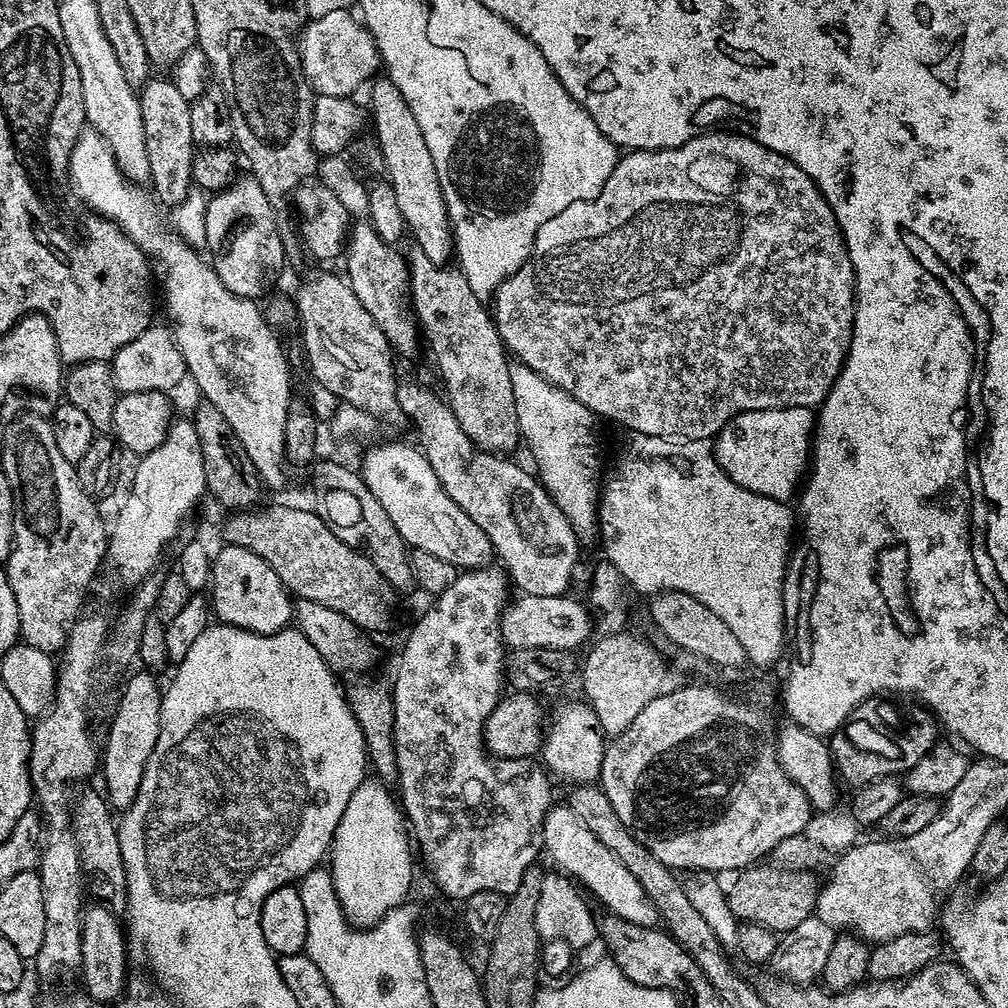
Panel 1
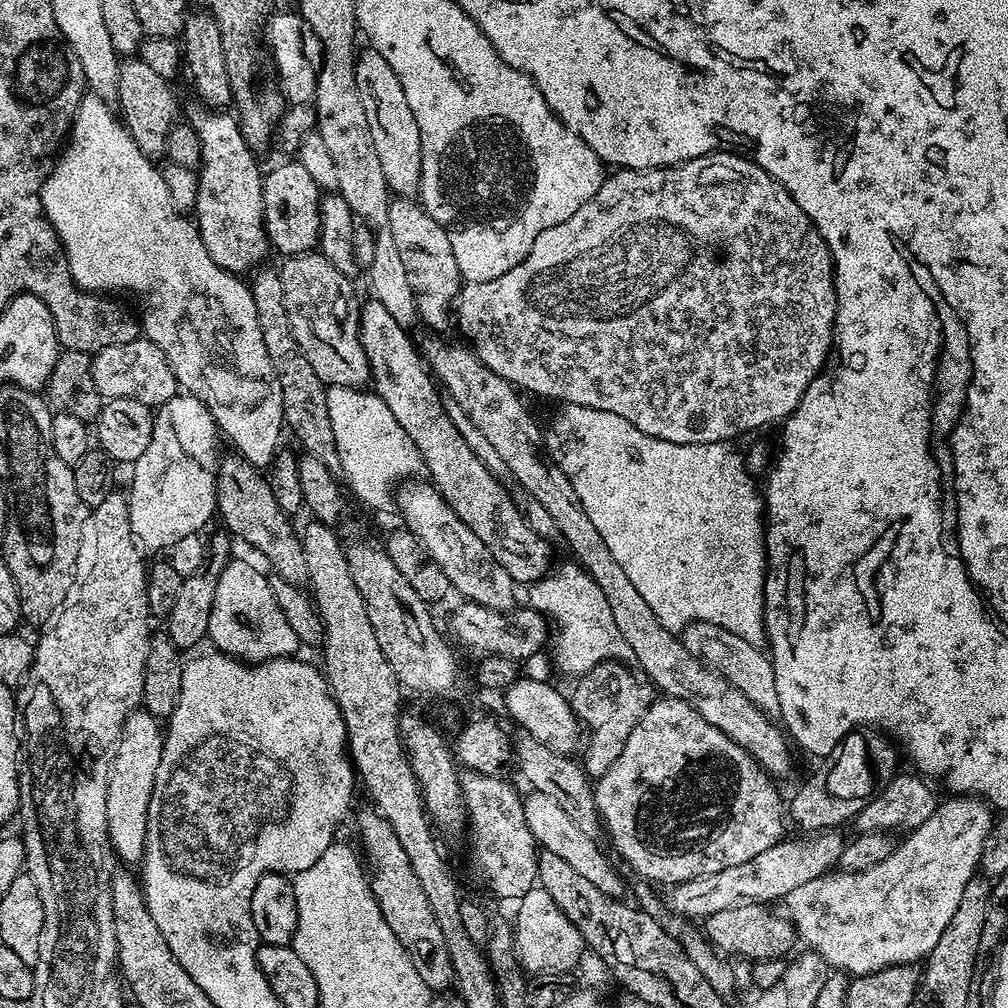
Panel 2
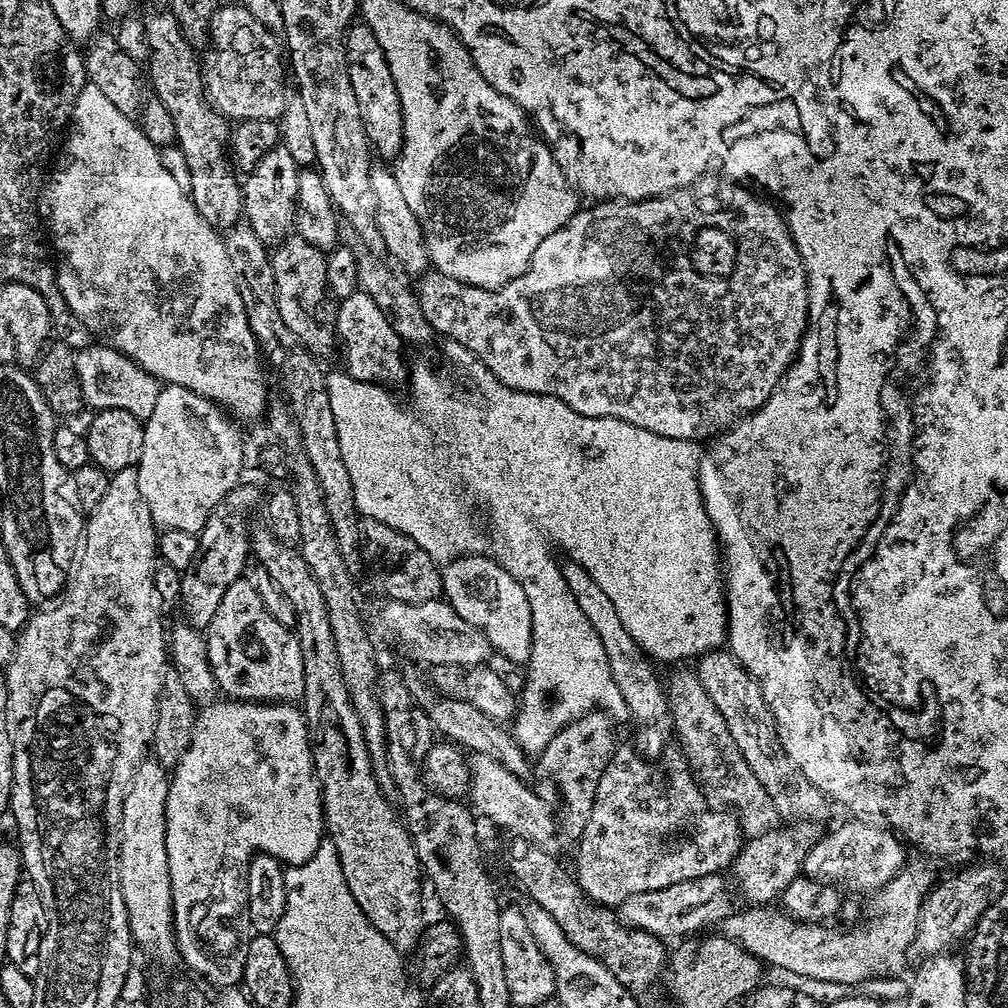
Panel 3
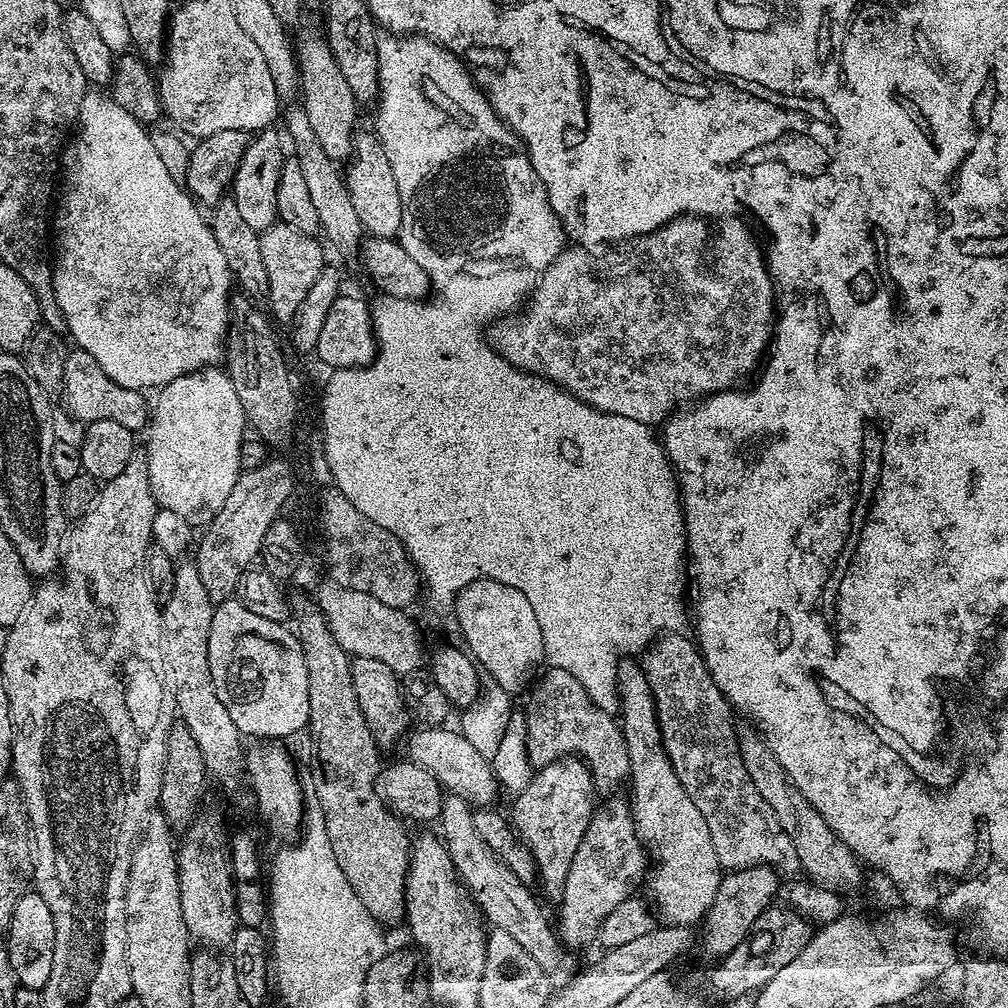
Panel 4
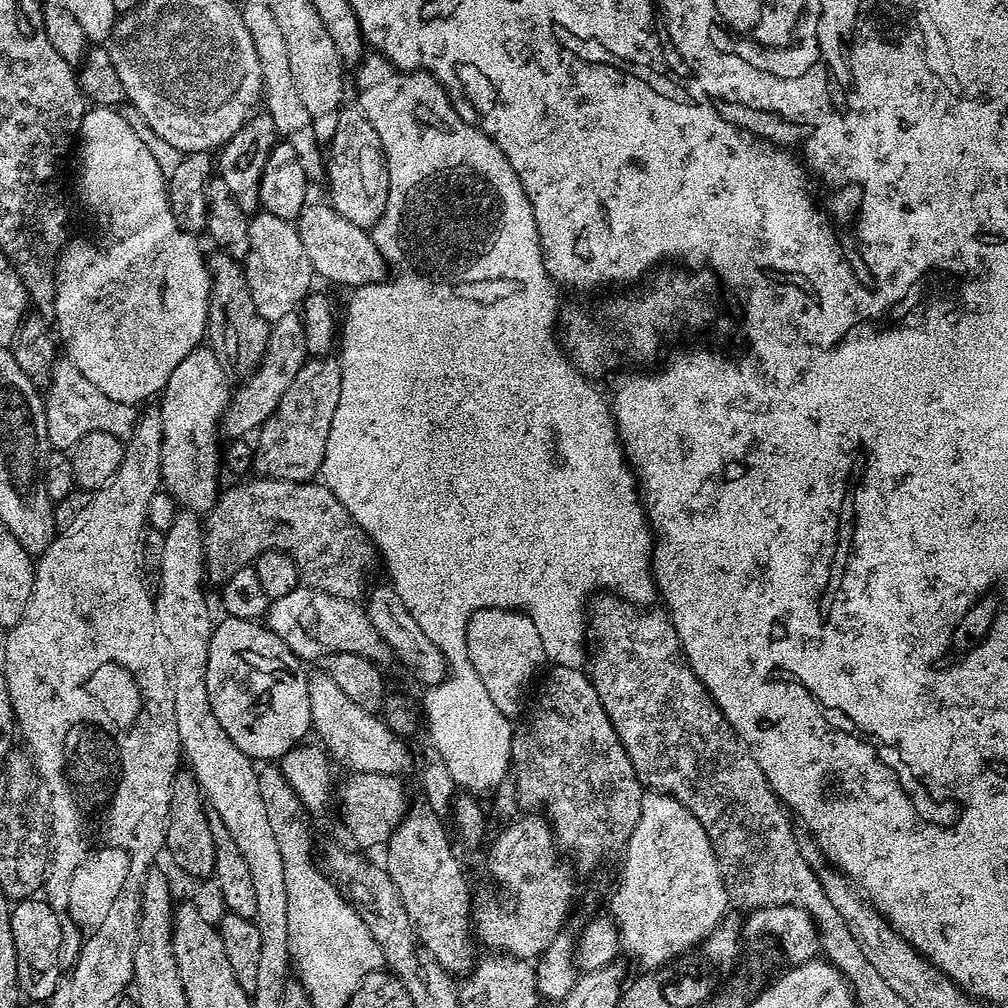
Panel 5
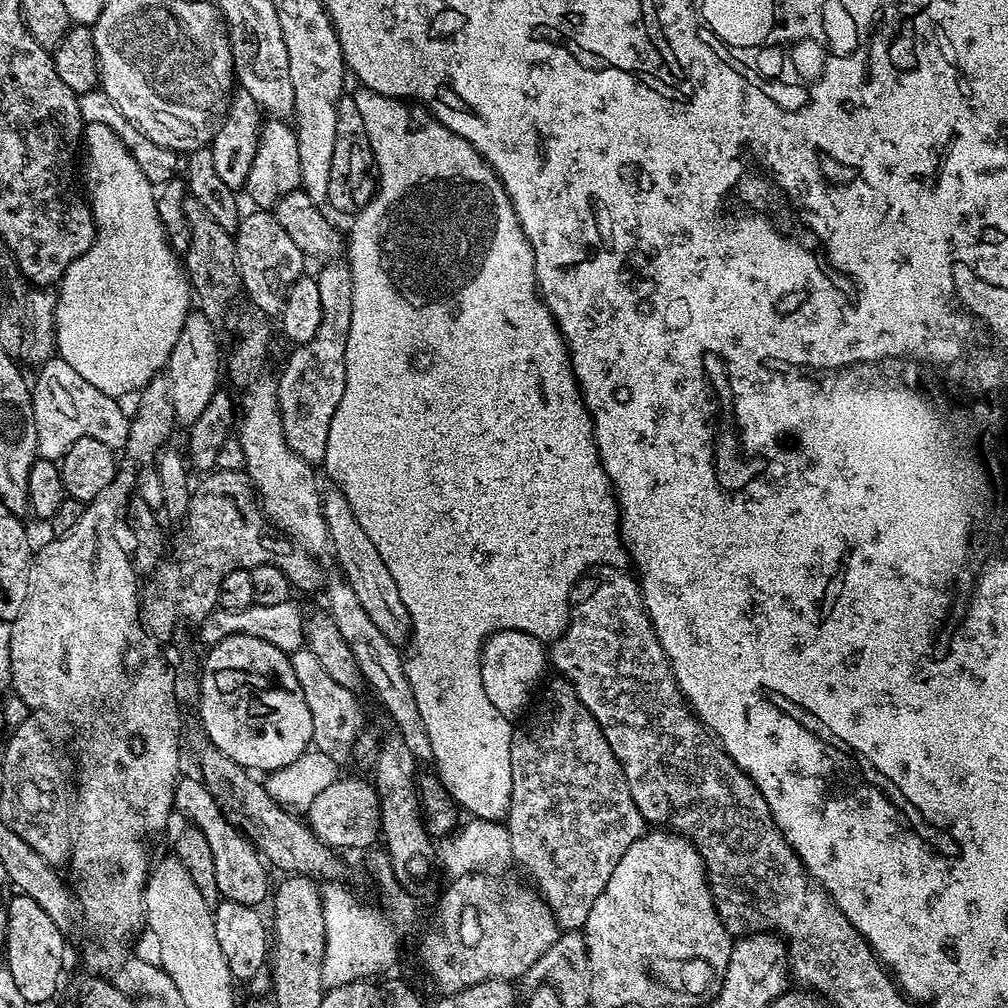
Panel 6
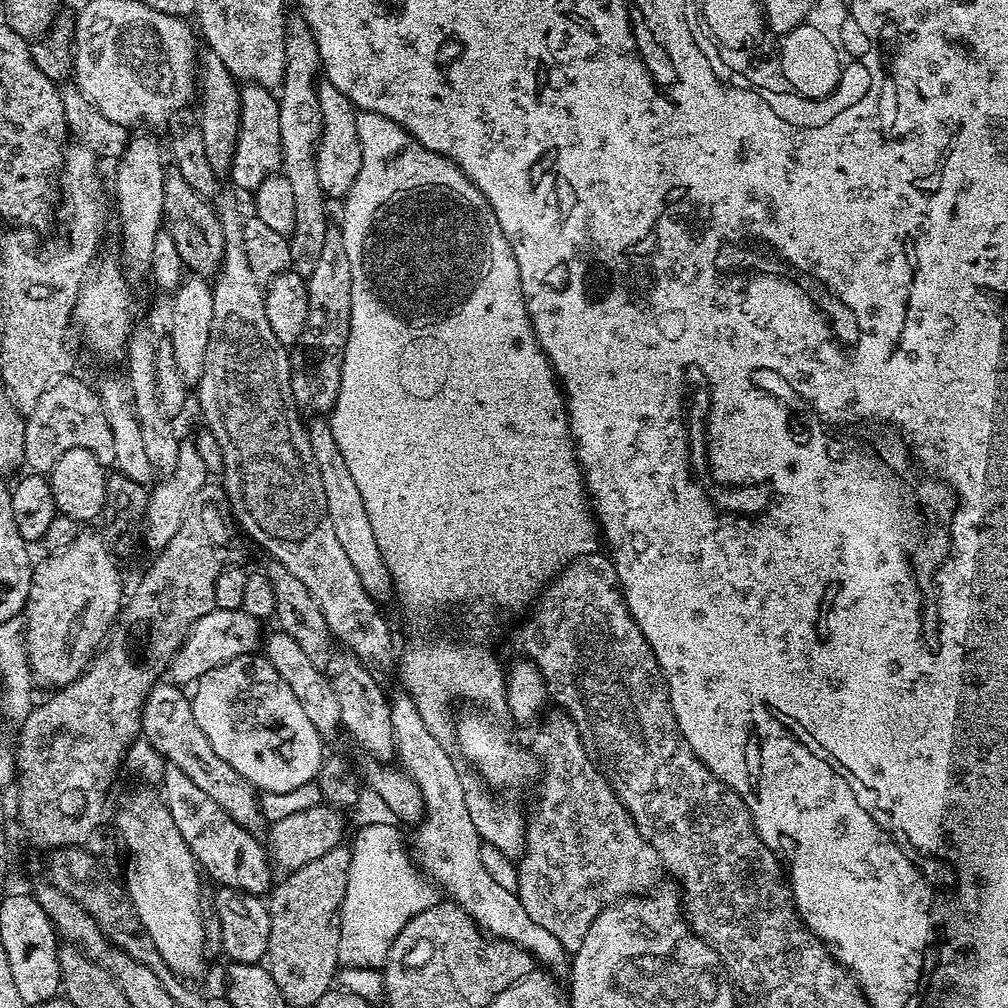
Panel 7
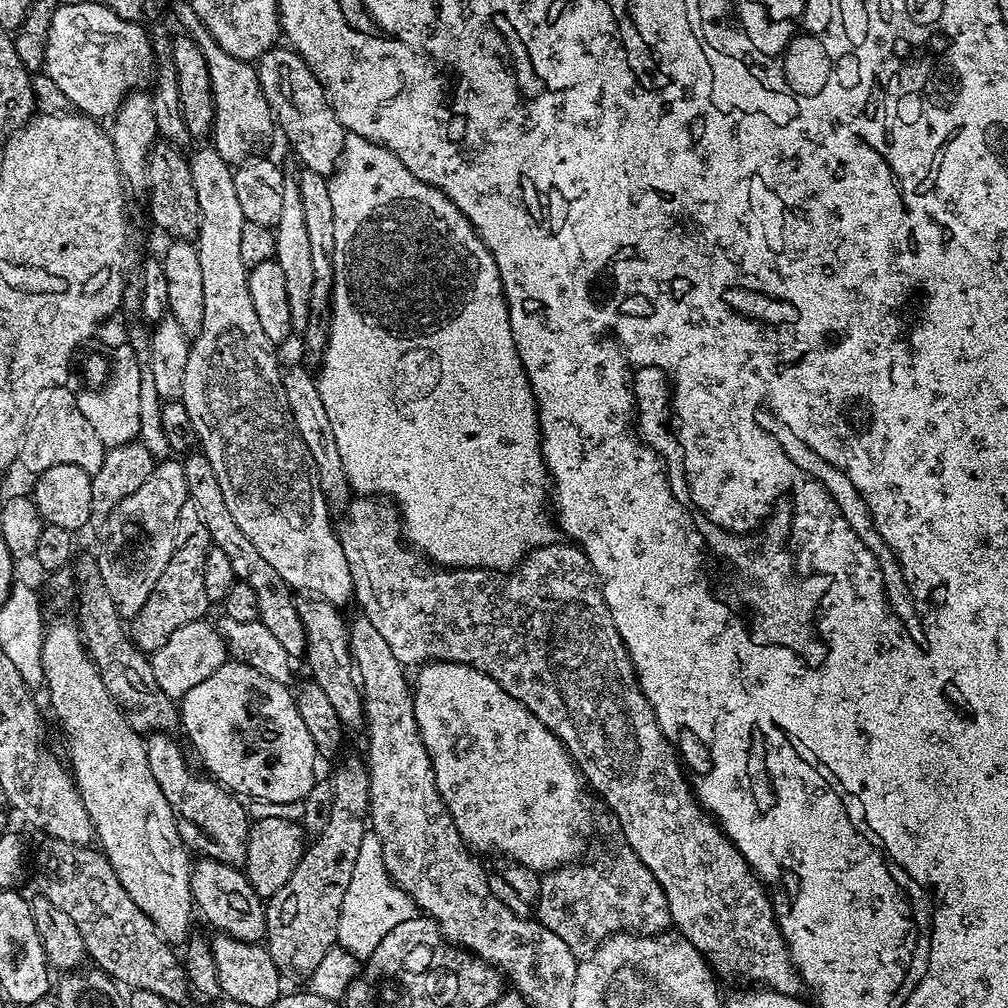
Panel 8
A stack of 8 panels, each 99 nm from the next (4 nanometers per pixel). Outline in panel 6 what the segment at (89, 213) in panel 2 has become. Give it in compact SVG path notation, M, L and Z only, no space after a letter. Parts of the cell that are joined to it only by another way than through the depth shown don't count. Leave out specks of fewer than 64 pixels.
M89 124L82 137L82 156L88 159L84 168L88 179L86 199L96 223L96 241L83 254L67 261L60 290L56 292L54 344L59 359L70 363L90 386L120 400L126 394L139 393L167 367L174 343L192 308L191 284L164 233L156 205L157 189L142 172L142 166L134 162L130 150L107 126Z

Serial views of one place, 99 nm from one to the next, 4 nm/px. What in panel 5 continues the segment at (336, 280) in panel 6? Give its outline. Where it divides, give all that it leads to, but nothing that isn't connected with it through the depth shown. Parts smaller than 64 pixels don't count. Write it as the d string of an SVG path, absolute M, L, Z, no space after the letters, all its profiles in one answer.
M313 355L307 359L294 377L294 382L282 394L277 408L258 429L260 445L254 448L254 468L261 477L289 482L308 482L319 473L326 454L326 438L330 438L330 426L334 422L334 410L338 410L338 394L342 394L342 370L335 355Z

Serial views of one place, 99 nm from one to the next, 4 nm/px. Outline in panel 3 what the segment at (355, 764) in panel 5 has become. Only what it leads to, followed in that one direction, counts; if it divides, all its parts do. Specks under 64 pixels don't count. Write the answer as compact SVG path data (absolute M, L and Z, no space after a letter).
M473 755L470 760L470 783L466 793L470 807L477 817L489 820L508 832L513 837L529 840L534 846L555 853L558 820L552 817L552 808L532 788L524 785L525 781L514 775L506 766L494 762L489 756Z

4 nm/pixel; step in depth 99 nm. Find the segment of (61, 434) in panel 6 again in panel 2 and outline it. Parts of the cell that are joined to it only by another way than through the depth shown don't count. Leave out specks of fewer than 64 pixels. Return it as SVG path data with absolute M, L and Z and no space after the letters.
M146 338L106 346L106 350L92 356L94 386L98 386L101 396L108 400L134 398L149 406L165 404L178 394L176 375L162 350Z

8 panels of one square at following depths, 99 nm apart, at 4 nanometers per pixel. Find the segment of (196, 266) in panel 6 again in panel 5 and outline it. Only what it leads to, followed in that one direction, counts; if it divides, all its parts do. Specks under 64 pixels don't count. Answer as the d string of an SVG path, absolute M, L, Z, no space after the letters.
M223 250L213 253L207 257L212 289L208 299L206 340L224 371L244 378L259 367L266 354L270 322L258 314L258 306L254 306L254 298L250 298L243 263Z

